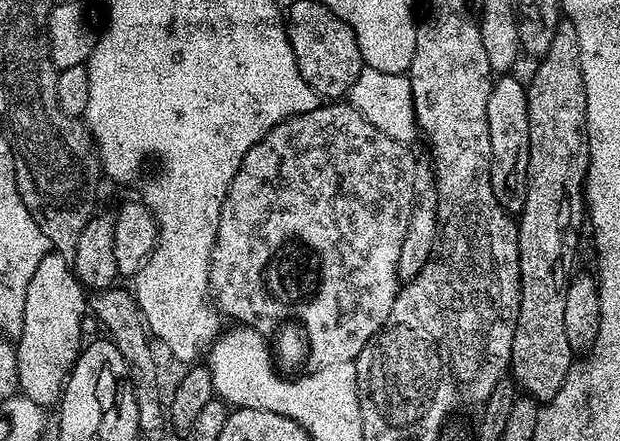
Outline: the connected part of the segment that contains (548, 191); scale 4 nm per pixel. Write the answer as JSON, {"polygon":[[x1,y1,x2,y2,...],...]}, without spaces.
{"polygon":[[570,21,560,22,557,33,553,33,553,41,549,45,549,53,538,60,535,72,531,75,531,83,526,84,527,104,529,105,529,169,527,170,527,200,523,202,523,211,517,216,519,229,519,316,513,333,513,349,511,350,510,378,514,379,518,390,524,396,536,401,546,401,554,397,557,389,565,381,573,362,573,352,569,345,569,337,565,337,565,293,567,284,571,281,575,263,575,246,579,243,579,230,585,227,585,184,587,181,587,106,585,105,585,81,581,73,581,45,577,45,577,29,573,29]]}

